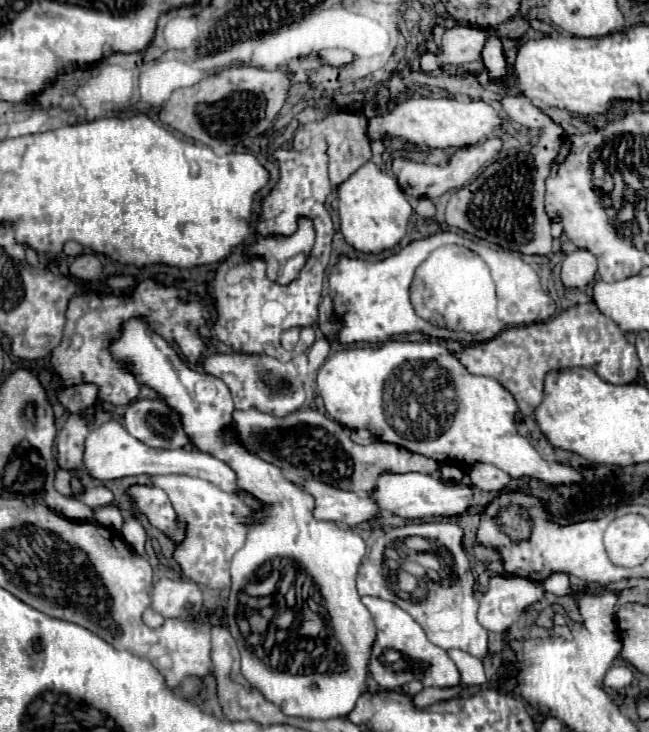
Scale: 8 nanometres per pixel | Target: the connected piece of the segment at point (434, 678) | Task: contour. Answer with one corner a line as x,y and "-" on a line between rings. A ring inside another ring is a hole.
362,597
362,603
368,607
372,613
374,625
376,625
376,641
372,645
372,655
370,655
370,665
368,671
376,679
376,683
384,689
396,689
398,685
404,685
412,679
418,679
424,683
424,687
450,687
460,683
460,673
454,665
454,661
448,657
448,653
436,645
432,645
420,627
420,623
410,617
404,609
400,609
396,603
380,599
380,597
-
386,649
396,649
402,653
402,659
396,661
396,665
384,667
380,663
380,653

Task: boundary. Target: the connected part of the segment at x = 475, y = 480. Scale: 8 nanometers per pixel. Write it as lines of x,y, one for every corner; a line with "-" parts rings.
474,463
468,471
468,477
470,477
472,485
482,491
500,491
510,481
510,477
504,471
496,469
494,465
488,465
488,463

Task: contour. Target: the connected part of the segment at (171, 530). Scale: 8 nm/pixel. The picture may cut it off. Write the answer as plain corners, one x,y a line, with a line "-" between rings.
130,485
128,497
134,501
136,509
148,517
150,525
158,527
172,541
184,539
184,525
176,523
176,511
162,489
154,485

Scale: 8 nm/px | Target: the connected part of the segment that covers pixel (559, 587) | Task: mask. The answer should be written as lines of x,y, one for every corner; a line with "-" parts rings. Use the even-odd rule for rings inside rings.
554,573
550,575
544,583
544,589
548,593
554,593
557,596
564,596
566,593
570,593
570,585
568,585
568,577
564,573

